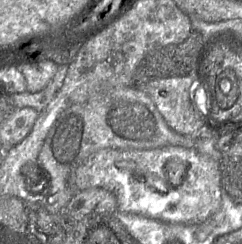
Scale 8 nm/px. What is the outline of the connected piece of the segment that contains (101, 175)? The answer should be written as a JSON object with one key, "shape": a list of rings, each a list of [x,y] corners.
{"shape":[[[164,146],[144,150],[105,148],[74,170],[76,192],[103,188],[116,196],[117,208],[167,223],[197,224],[216,213],[221,204],[219,161],[194,148]]]}

